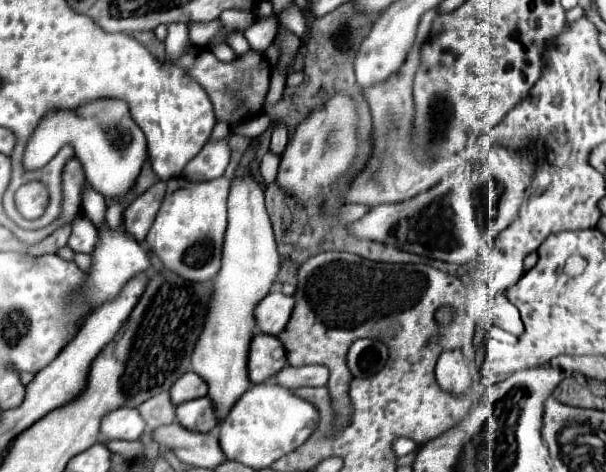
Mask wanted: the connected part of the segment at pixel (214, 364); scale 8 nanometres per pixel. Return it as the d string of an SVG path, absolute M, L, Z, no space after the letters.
M237 177L229 193L229 225L223 241L223 263L213 279L213 295L205 315L203 331L191 353L191 367L209 385L209 397L215 403L217 417L223 419L235 401L251 387L247 379L247 351L255 337L255 307L275 283L279 273L279 253L265 211L263 189L251 177Z

